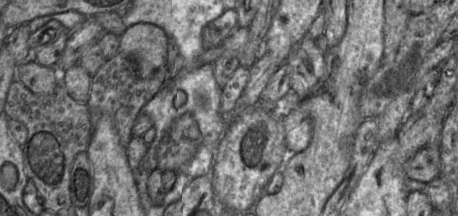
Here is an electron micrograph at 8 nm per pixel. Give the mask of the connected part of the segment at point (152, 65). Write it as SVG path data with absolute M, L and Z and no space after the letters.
M137 23L119 40L119 52L134 61L139 77L150 78L165 63L169 38L160 27Z

